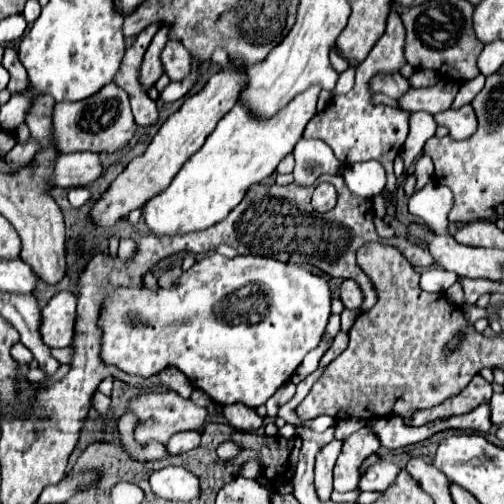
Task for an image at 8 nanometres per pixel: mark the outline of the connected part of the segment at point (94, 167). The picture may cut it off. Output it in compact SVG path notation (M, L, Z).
M92 151L60 155L54 165L54 187L86 187L102 177L104 165Z

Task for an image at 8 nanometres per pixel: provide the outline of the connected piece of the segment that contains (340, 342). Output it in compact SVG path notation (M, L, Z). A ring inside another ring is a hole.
M340 331L340 333L336 335L334 343L330 345L330 349L324 353L324 357L322 357L322 361L320 361L320 367L330 365L330 363L332 363L332 361L346 349L346 345L348 345L348 335L346 335L344 331Z

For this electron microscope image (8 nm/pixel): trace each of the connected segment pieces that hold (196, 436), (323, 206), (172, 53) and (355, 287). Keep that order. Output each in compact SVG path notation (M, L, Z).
M184 431L184 433L176 433L170 441L168 441L168 451L170 455L178 455L178 453L186 453L192 451L200 445L202 433L200 431Z
M320 183L312 195L314 211L324 213L324 211L330 211L334 205L336 205L336 189L330 183Z
M168 41L166 49L162 51L162 63L164 63L166 75L172 81L186 79L192 69L192 57L190 57L188 49L176 41Z
M354 279L344 281L342 283L342 289L340 289L340 299L344 301L346 309L360 309L360 305L364 301L364 295L362 295L360 285Z

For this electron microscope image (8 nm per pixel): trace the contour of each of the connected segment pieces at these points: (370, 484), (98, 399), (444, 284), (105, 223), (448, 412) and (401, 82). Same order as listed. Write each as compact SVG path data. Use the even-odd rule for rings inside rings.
M388 461L374 463L366 469L366 473L360 479L360 491L386 491L388 485L396 481L396 475L400 473L400 467Z
M96 391L96 395L94 395L94 399L92 399L92 403L94 403L94 407L96 407L96 411L102 415L102 417L106 417L106 413L110 411L110 403L112 403L112 399L110 397L106 397L104 393L100 393L100 391Z
M426 267L420 277L420 287L430 293L444 293L452 283L458 281L458 275L442 267Z
M222 69L220 73L212 75L200 93L188 97L182 103L182 107L164 121L164 125L152 137L146 151L140 157L134 157L124 167L124 171L112 181L112 185L98 199L94 199L88 219L102 229L112 229L132 209L140 209L148 199L152 199L160 191L164 191L172 183L174 175L180 171L182 163L196 149L202 147L204 139L208 137L208 133L212 133L216 123L222 119L222 115L226 115L236 105L236 99L238 99L238 93L242 87L244 87L242 73L236 73L232 69L230 71Z
M474 375L472 381L460 395L454 395L452 399L446 399L446 403L440 403L440 407L432 407L426 411L412 411L410 423L412 425L424 425L428 421L434 421L438 417L452 417L452 415L462 415L482 401L488 401L492 397L492 385L482 377Z
M392 73L392 75L382 75L382 77L374 77L372 79L372 91L374 93L384 93L392 99L400 99L406 95L406 91L410 91L412 85L410 81L400 75L400 73Z

